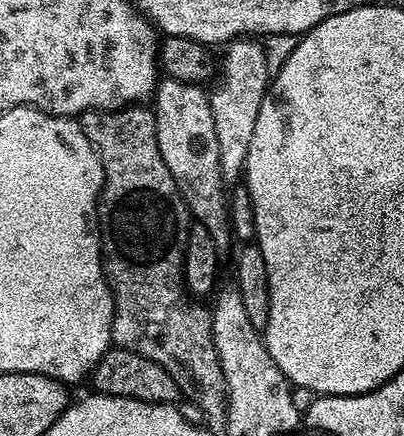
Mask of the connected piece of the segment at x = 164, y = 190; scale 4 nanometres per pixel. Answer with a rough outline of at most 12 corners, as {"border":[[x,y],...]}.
{"border":[[146,106],[83,112],[113,347],[214,344],[190,215]]}

